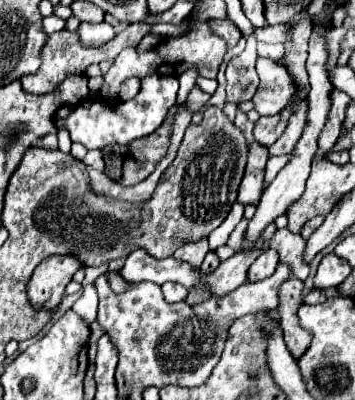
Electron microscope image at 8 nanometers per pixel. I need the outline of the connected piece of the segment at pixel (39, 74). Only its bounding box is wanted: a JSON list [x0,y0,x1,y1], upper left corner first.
[20,23,150,95]

